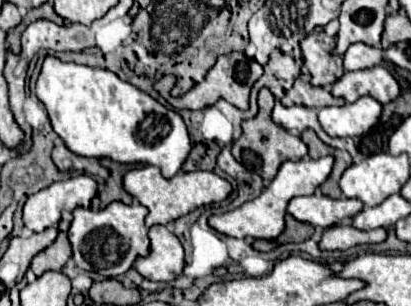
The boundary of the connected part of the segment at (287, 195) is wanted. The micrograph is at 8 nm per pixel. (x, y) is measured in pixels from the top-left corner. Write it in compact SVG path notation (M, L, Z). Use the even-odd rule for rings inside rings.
M309 155L303 157L303 159L297 159L297 161L285 161L281 167L279 167L279 173L275 175L275 179L261 191L259 197L255 197L253 201L247 201L243 203L241 207L233 209L233 211L227 211L227 213L221 213L221 215L211 215L209 217L209 225L223 233L223 235L229 235L229 237L253 237L253 239L277 239L279 233L283 231L285 227L285 209L287 209L287 203L293 199L293 197L299 197L299 195L313 195L315 189L329 177L331 173L331 167L333 167L333 157L321 157L321 159L311 159Z

